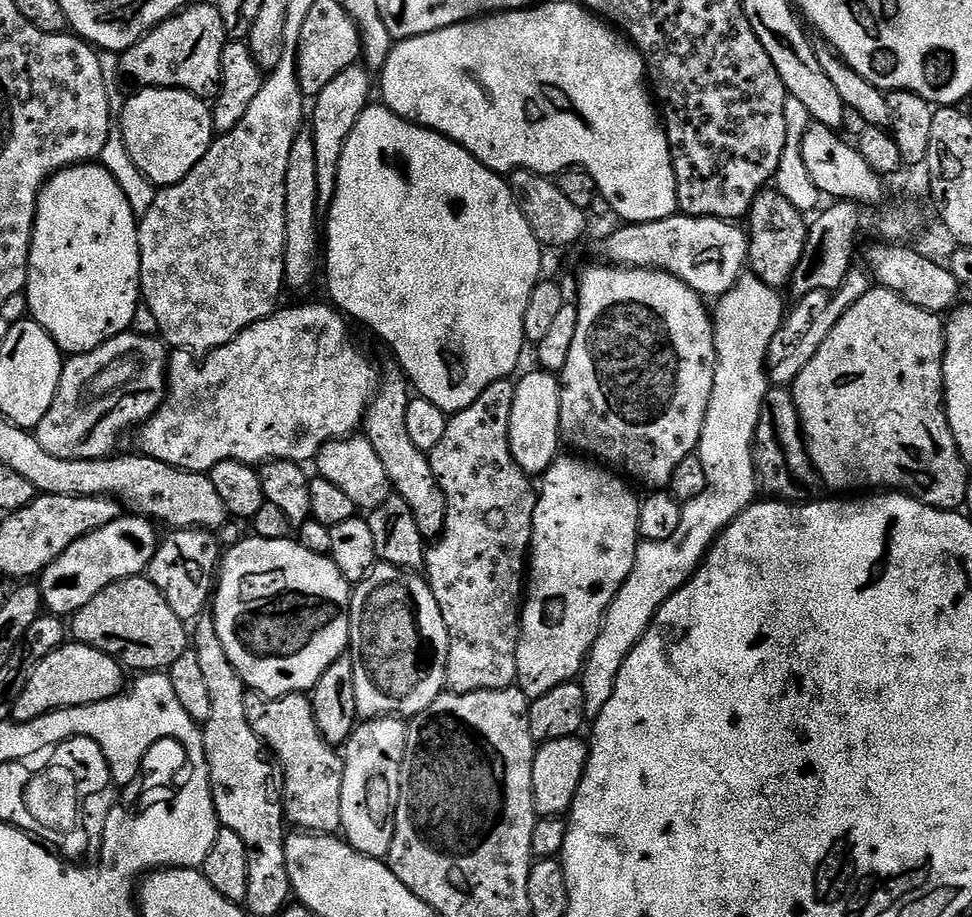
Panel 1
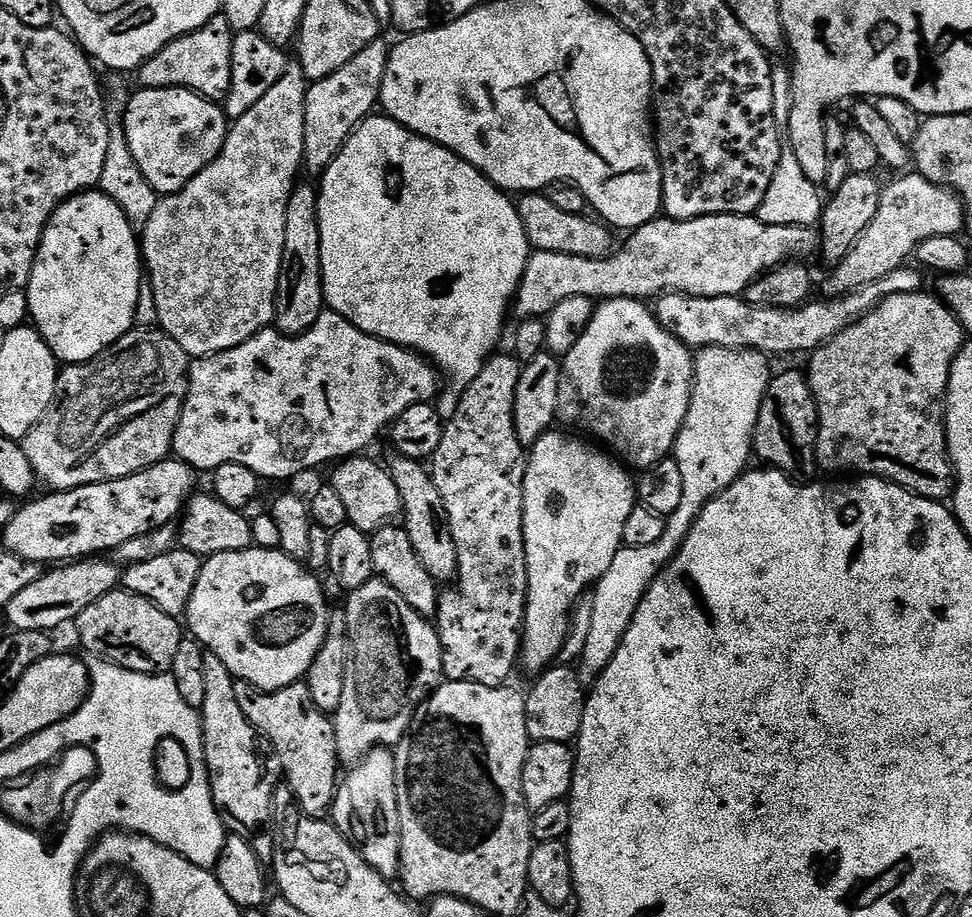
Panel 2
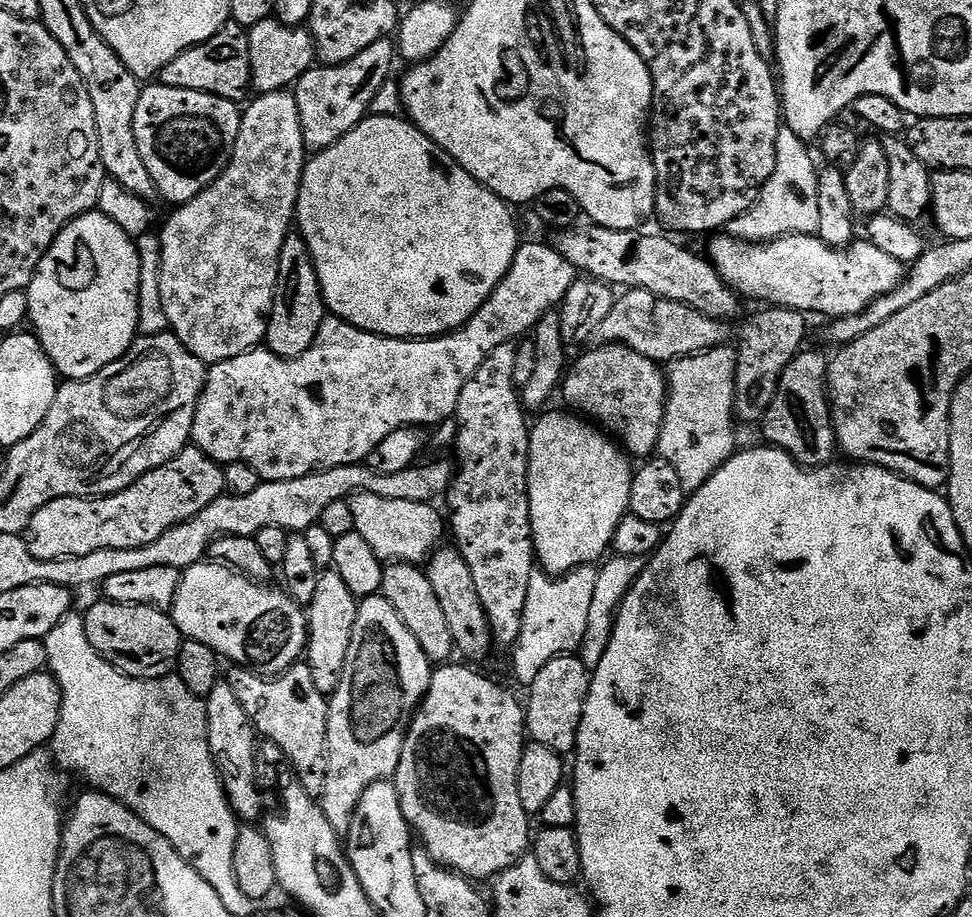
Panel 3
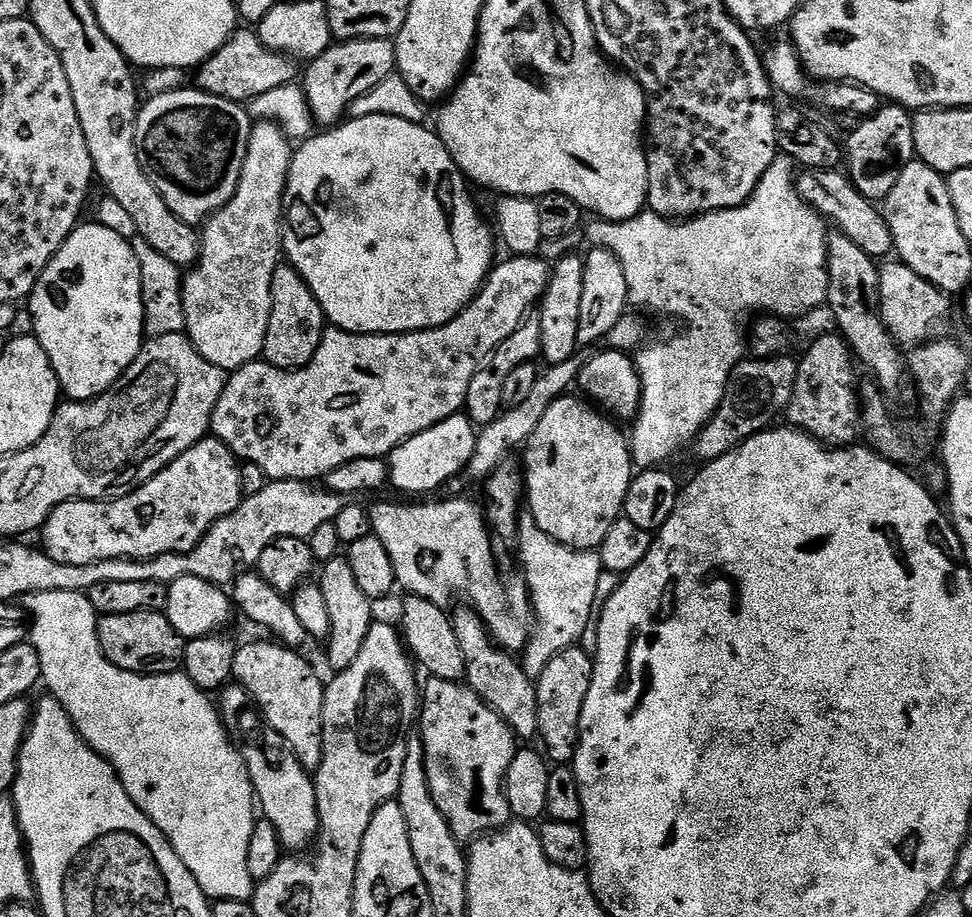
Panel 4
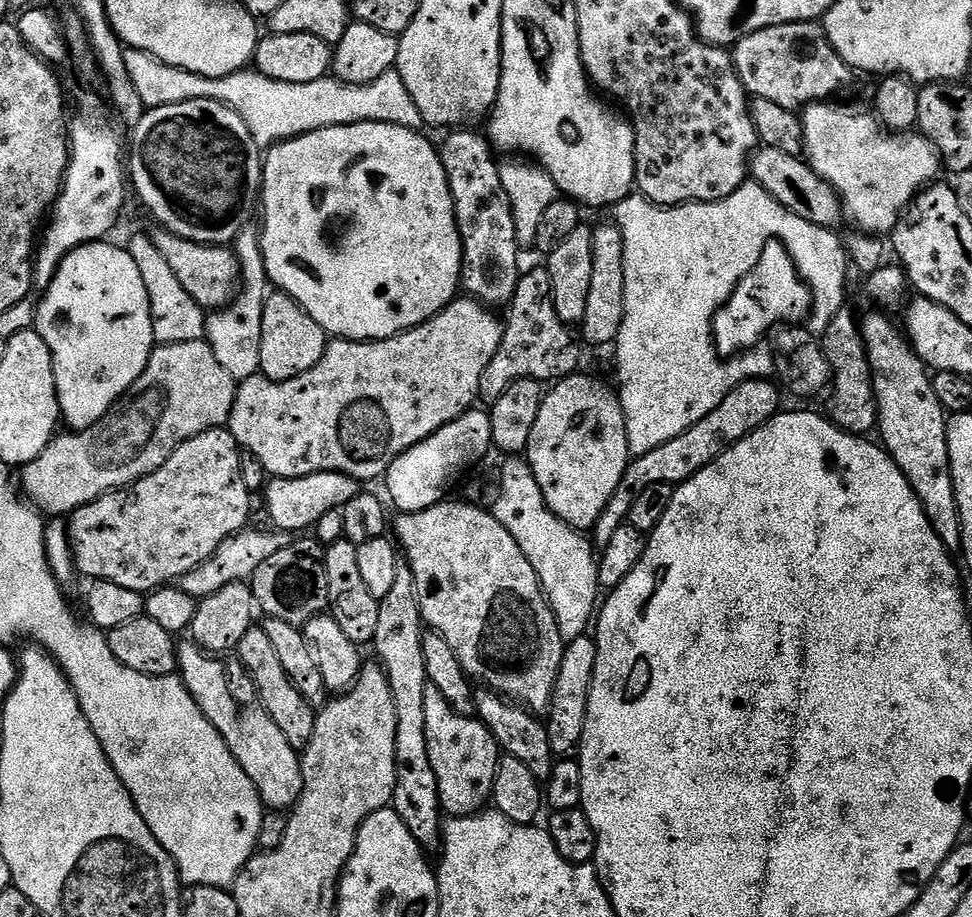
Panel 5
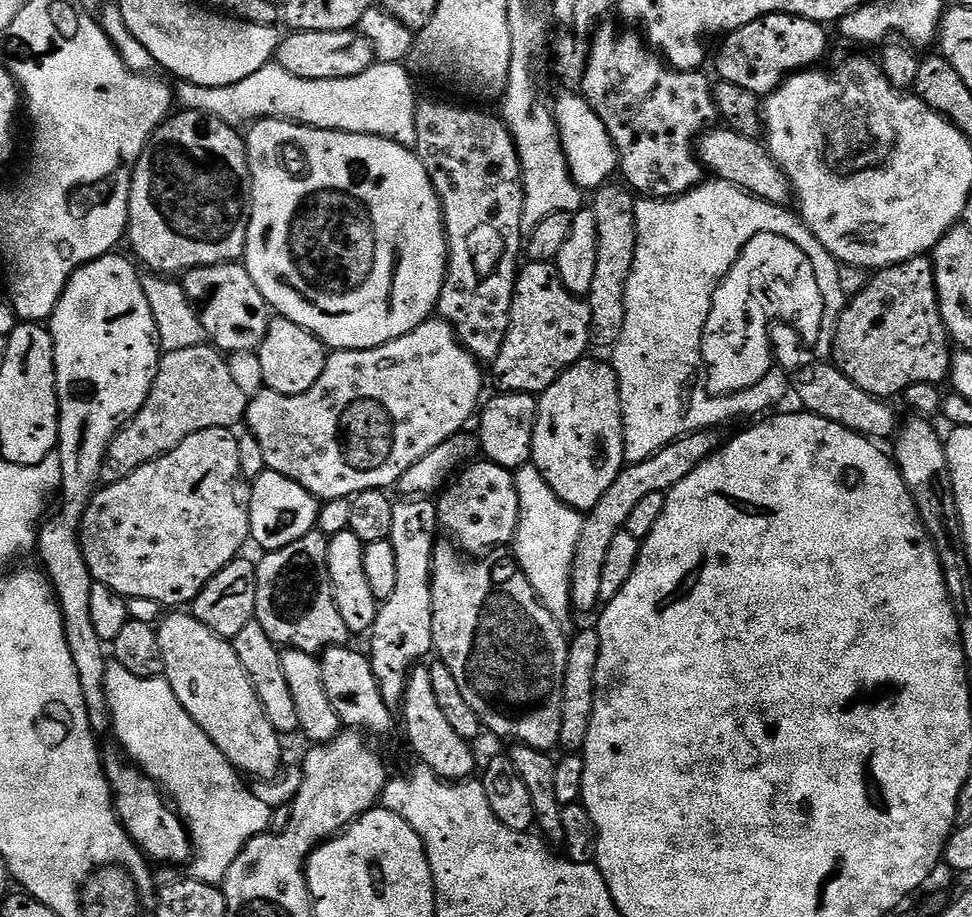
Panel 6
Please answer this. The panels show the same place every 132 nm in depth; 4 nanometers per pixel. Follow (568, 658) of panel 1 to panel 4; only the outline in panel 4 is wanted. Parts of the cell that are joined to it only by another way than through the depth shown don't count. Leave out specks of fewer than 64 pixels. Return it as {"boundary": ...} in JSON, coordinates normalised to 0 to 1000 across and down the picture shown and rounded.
{"boundary":[[[581,430],[572,436],[566,447],[562,447],[558,460],[553,460],[553,469],[549,469],[542,482],[538,494],[539,506],[537,505],[541,554],[553,569],[553,574],[562,578],[562,582],[566,582],[566,587],[587,598],[613,600],[616,599],[619,587],[623,587],[628,574],[639,566],[644,534],[648,534],[652,518],[652,507],[648,480],[643,472],[642,475],[638,472],[639,463],[604,435],[596,435],[592,436],[588,430]]]}

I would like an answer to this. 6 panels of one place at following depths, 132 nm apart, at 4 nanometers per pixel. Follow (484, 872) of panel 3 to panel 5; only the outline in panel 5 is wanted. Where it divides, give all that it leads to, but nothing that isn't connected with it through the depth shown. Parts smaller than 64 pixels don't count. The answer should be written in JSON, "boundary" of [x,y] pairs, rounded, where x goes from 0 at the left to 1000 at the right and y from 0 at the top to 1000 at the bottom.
{"boundary":[[[438,748],[438,809],[442,818],[442,835],[451,848],[454,882],[462,891],[489,890],[499,884],[506,870],[506,858],[510,847],[516,817],[504,796],[490,781],[471,779],[451,757],[451,748]]]}

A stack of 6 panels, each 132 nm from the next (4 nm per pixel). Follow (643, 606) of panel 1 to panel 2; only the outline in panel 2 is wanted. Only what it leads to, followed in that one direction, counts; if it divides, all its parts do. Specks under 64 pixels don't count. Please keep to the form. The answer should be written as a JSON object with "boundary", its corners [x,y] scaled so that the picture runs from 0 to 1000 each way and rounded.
{"boundary":[[[721,379],[715,385],[714,396],[716,409],[712,412],[710,444],[693,490],[693,499],[702,513],[702,547],[698,551],[698,556],[693,556],[693,561],[685,564],[683,581],[681,587],[677,587],[677,591],[659,598],[639,595],[636,604],[632,604],[632,613],[628,613],[628,622],[623,622],[623,626],[619,626],[619,630],[613,634],[608,647],[610,650],[607,651],[607,691],[603,691],[601,711],[595,721],[597,743],[603,748],[612,746],[621,727],[632,718],[665,643],[673,635],[675,627],[694,609],[695,601],[702,595],[706,582],[710,582],[718,561],[740,537],[747,535],[758,521],[765,518],[771,509],[770,497],[772,502],[776,493],[780,451],[792,413],[791,389],[777,379]]]}

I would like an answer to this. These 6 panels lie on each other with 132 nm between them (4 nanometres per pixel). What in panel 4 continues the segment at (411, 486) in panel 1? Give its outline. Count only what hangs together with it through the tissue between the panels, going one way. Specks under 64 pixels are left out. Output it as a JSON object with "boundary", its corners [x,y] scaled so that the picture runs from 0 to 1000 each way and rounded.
{"boundary":[[[473,661],[470,667],[464,668],[467,691],[471,691],[471,704],[475,704],[475,718],[479,718],[479,735],[477,742],[481,749],[494,758],[499,768],[503,768],[511,779],[526,792],[528,799],[536,808],[550,804],[553,799],[553,757],[551,756],[551,743],[546,742],[539,734],[539,725],[526,711],[520,711],[502,689],[501,680],[496,678],[496,674],[485,661]]]}

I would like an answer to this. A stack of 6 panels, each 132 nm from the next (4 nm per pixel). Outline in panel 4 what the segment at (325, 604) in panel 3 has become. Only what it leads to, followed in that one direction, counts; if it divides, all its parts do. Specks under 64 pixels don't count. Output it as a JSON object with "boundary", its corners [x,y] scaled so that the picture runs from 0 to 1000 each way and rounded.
{"boundary":[[[351,604],[332,612],[327,629],[327,636],[331,643],[332,652],[335,656],[336,667],[340,668],[340,691],[335,699],[337,706],[337,724],[342,727],[343,734],[356,731],[364,718],[368,718],[368,712],[372,710],[372,700],[377,691],[381,691],[385,679],[383,663],[385,655],[377,652],[372,648],[372,642],[368,640],[368,635],[360,622],[360,613],[357,605]]]}

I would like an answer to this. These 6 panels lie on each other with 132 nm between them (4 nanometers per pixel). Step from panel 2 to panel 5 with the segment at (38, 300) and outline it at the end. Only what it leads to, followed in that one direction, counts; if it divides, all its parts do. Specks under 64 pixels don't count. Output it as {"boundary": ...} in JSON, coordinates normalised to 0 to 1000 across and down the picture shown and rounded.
{"boundary":[[[106,264],[85,266],[84,269],[77,270],[74,275],[66,278],[66,285],[60,290],[51,312],[44,315],[42,323],[45,324],[40,324],[37,333],[35,361],[43,369],[43,373],[47,373],[47,377],[53,387],[56,412],[58,413],[58,433],[62,439],[62,453],[65,461],[71,468],[92,467],[97,465],[97,460],[104,458],[124,432],[130,431],[134,425],[134,421],[138,421],[138,417],[142,417],[146,403],[150,403],[150,395],[154,390],[154,386],[160,375],[158,360],[154,351],[154,325],[150,325],[150,311],[146,309],[146,299],[142,296],[142,289],[138,287],[138,281],[134,281],[132,272],[121,272],[119,268],[113,268]]]}

